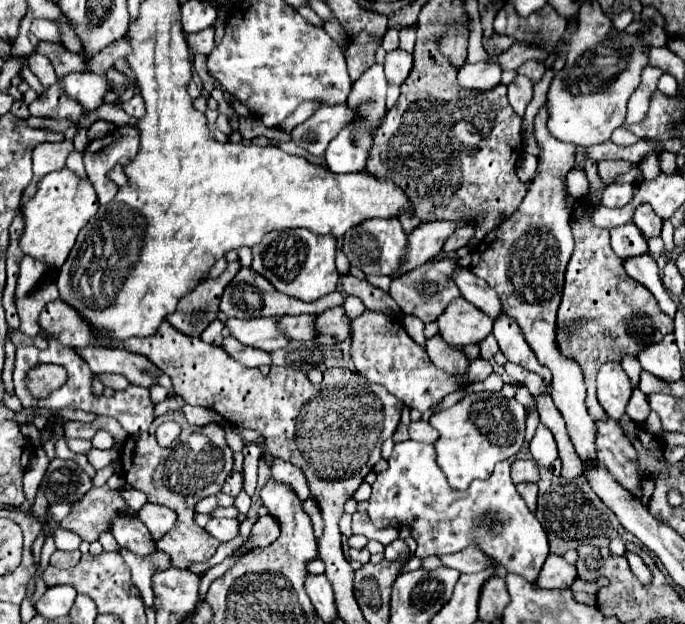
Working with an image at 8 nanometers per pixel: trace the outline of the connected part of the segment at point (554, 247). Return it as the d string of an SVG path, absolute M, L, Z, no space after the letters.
M545 107L539 109L535 117L535 137L541 145L539 155L539 169L537 177L531 181L525 199L517 207L517 211L503 219L499 227L489 231L485 239L473 249L471 257L471 271L487 281L489 287L497 291L501 297L503 311L513 317L529 347L537 355L539 363L551 371L551 397L555 407L561 411L567 423L567 431L575 453L585 465L597 465L597 425L589 417L585 407L585 383L583 371L579 363L571 357L565 357L557 345L555 327L557 327L557 309L561 303L563 291L563 275L567 261L573 251L573 235L571 235L571 213L567 211L567 185L565 175L573 167L575 159L575 145L557 141L545 125Z

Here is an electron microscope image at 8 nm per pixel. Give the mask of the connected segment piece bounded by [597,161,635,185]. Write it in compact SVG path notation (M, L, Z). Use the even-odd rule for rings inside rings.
M600 161L597 163L599 175L601 175L601 179L605 181L605 185L609 185L615 175L627 173L627 171L633 169L633 167L635 167L635 165L629 163L629 161Z

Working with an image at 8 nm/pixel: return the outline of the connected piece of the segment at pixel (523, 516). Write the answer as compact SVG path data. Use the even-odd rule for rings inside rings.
M417 441L395 443L387 463L389 467L377 473L369 497L369 517L377 529L409 525L417 541L415 557L419 559L477 547L481 553L501 561L509 573L521 575L527 581L537 579L549 555L549 545L545 529L527 509L509 477L511 461L497 463L489 479L475 479L465 491L455 491L447 485L445 473L435 463L433 445Z

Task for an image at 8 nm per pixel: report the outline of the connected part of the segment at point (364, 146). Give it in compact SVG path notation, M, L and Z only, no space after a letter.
M373 65L369 67L351 87L347 105L357 111L355 119L351 123L347 123L339 135L329 143L327 151L325 151L325 161L329 165L329 169L333 173L357 173L363 171L367 165L367 155L369 149L373 147L373 137L375 131L381 127L385 115L387 115L387 105L385 105L385 95L387 95L387 81L383 75L383 65Z

